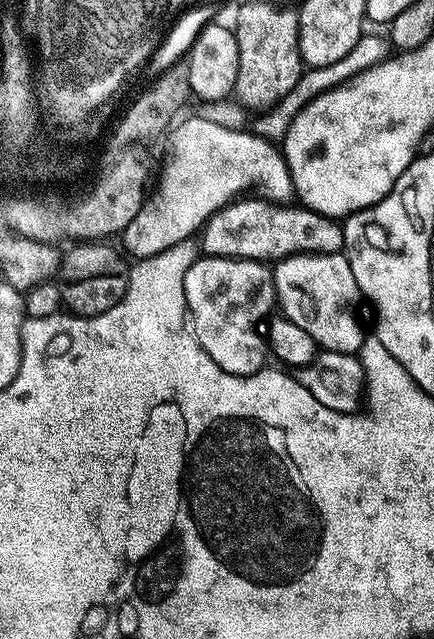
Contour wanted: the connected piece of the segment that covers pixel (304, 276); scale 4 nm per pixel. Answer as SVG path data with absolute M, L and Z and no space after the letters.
M340 252L288 256L275 261L272 284L276 287L278 308L295 326L310 334L317 346L325 352L359 353L363 349L366 333L360 329L356 317L356 300L361 299L354 270L350 270L347 255Z

